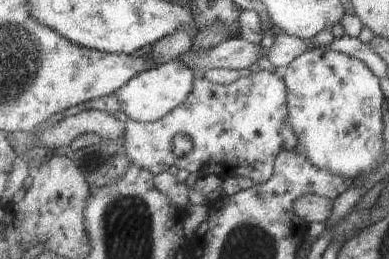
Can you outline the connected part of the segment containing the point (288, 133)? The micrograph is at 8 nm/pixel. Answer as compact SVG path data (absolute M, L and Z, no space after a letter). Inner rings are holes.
M202 70L196 72L193 94L185 104L173 110L168 116L152 123L140 123L133 119L125 122L126 152L129 158L137 166L149 169L154 176L175 166L188 173L197 172L199 175L216 173L222 178L244 176L250 178L254 184L266 183L274 175L275 161L281 153L298 147L298 136L290 126L289 89L282 75L278 72L258 70L246 78L239 77L230 85L223 86L210 82L204 73ZM180 135L188 136L194 142L194 152L186 157L178 157L174 151L174 138Z

